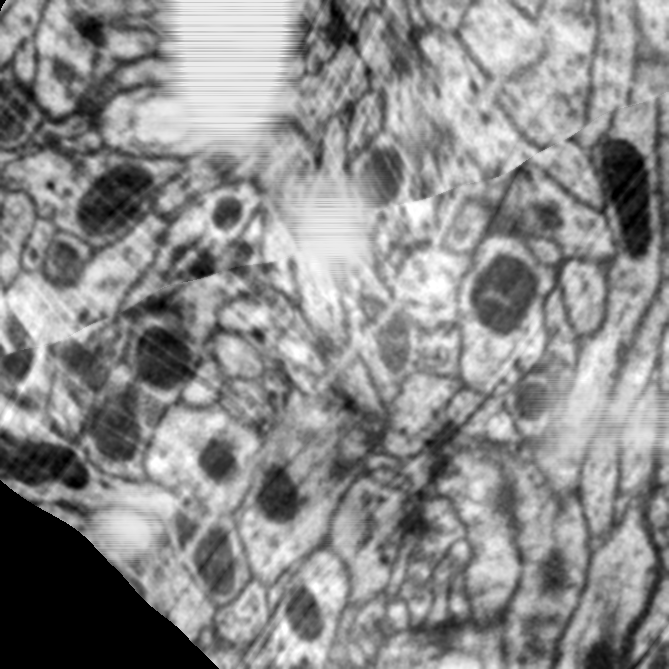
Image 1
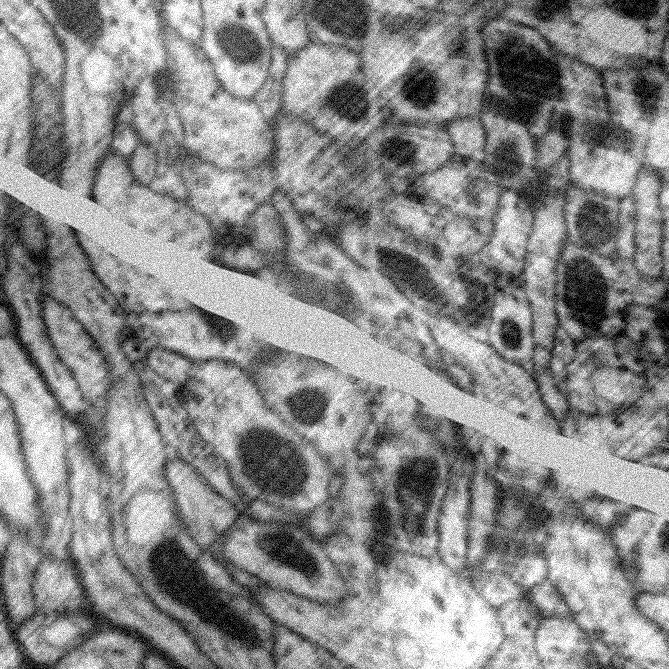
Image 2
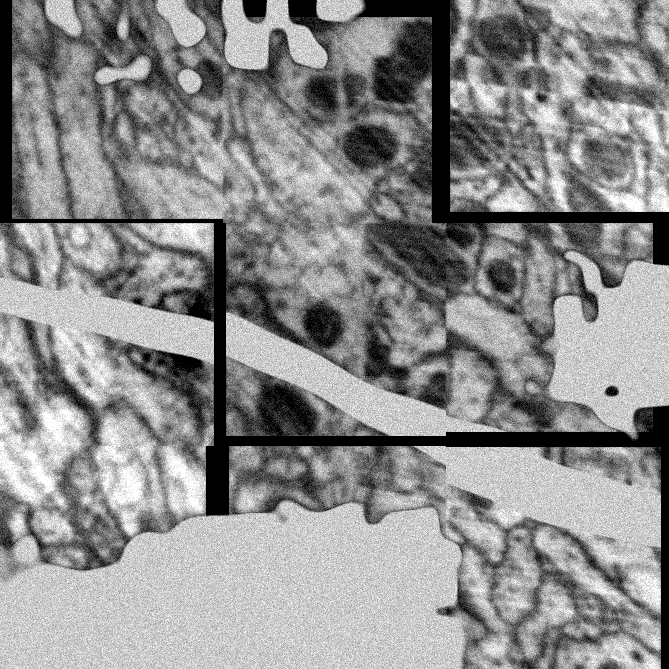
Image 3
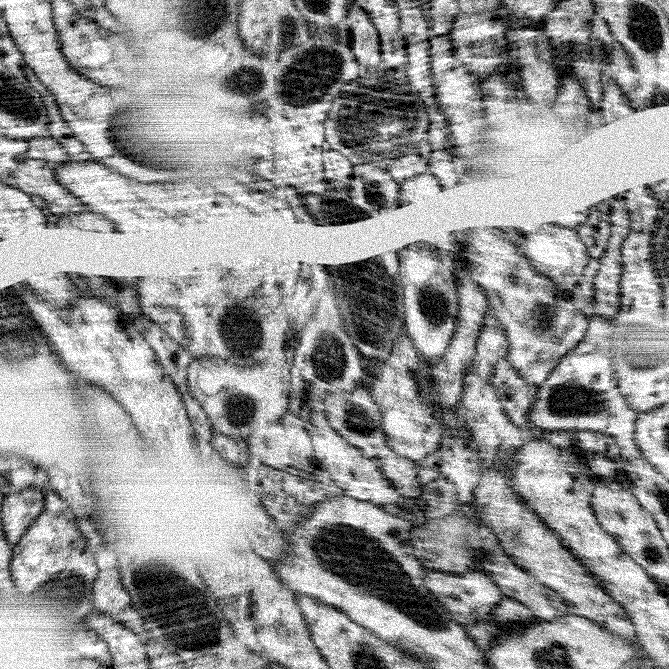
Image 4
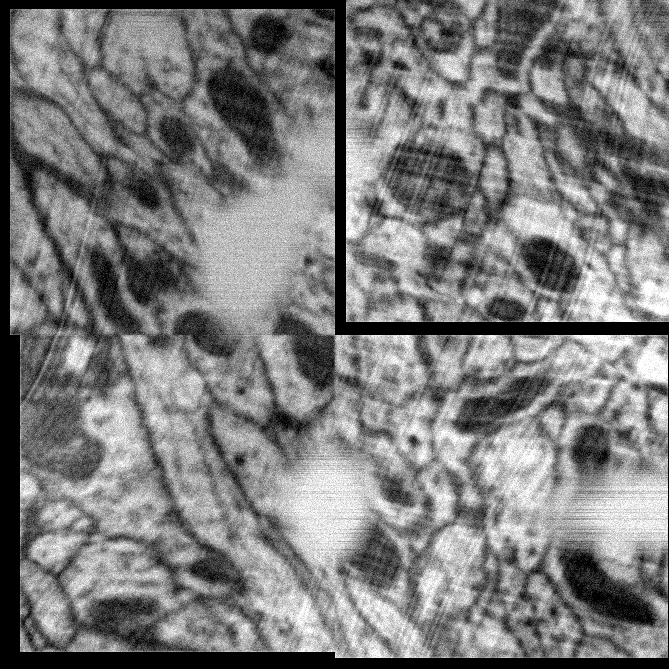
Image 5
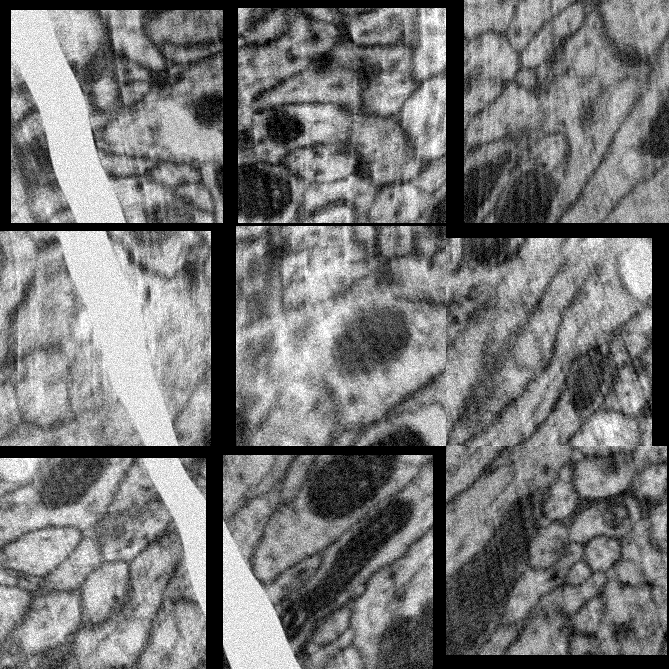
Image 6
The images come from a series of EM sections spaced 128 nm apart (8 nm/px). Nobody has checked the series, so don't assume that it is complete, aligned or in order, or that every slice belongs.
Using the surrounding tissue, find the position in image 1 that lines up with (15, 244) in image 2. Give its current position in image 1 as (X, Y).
(578, 568)

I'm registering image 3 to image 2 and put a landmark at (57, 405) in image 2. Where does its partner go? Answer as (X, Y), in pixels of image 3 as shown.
(43, 398)

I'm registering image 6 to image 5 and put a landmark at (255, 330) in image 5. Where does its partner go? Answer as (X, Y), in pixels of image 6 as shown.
(354, 421)

